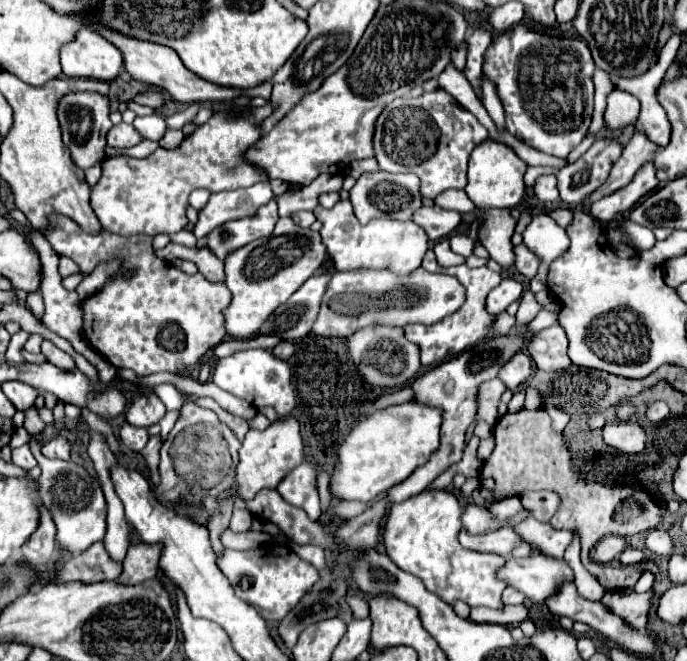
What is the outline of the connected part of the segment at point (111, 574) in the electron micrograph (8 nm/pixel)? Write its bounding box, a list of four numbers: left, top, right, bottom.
[54,542,122,582]

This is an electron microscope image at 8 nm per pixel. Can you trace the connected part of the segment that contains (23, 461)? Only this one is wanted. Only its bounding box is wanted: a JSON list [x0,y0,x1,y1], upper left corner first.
[12,444,36,470]

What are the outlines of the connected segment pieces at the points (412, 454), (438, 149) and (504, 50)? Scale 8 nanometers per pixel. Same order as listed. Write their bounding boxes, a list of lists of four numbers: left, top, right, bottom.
[[332,400,442,502],[374,88,488,200],[482,24,594,158]]

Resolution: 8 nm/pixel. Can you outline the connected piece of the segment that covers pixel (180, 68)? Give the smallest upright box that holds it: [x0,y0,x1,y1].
[96,26,272,104]

